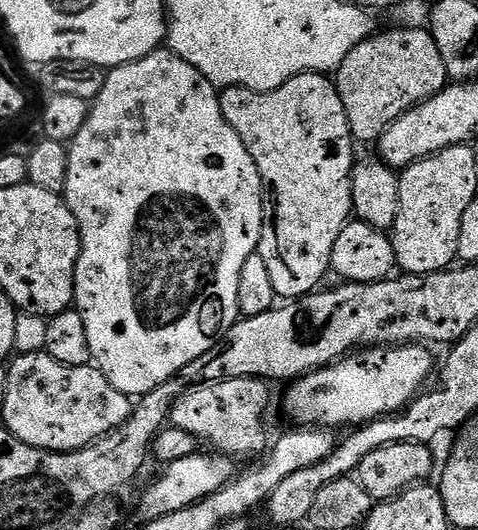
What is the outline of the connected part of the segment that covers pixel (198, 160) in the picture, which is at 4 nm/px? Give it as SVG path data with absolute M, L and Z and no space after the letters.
M158 48L145 58L128 62L122 66L112 67L106 73L103 92L99 92L99 96L93 99L89 107L89 115L85 117L83 128L79 128L79 132L74 136L72 142L68 143L67 149L69 151L67 184L63 197L71 208L77 226L81 230L81 251L73 277L73 306L79 312L79 316L83 316L83 328L87 328L87 344L91 344L92 365L101 370L103 376L107 376L107 380L111 380L111 384L119 392L130 396L140 396L159 388L159 384L163 384L167 379L174 378L183 368L187 368L187 364L191 364L191 360L199 360L199 356L203 356L203 352L211 352L215 343L239 321L237 308L239 304L239 272L243 272L243 264L247 264L247 256L258 253L261 245L261 233L265 223L265 188L261 184L259 168L255 168L255 160L251 160L251 152L247 152L243 140L239 140L239 132L235 132L235 128L231 128L231 124L227 124L227 120L223 116L218 87L213 86L207 80L207 76L203 76L203 72L199 72L199 68L191 68L191 64L187 64L187 60L183 60L168 48Z

